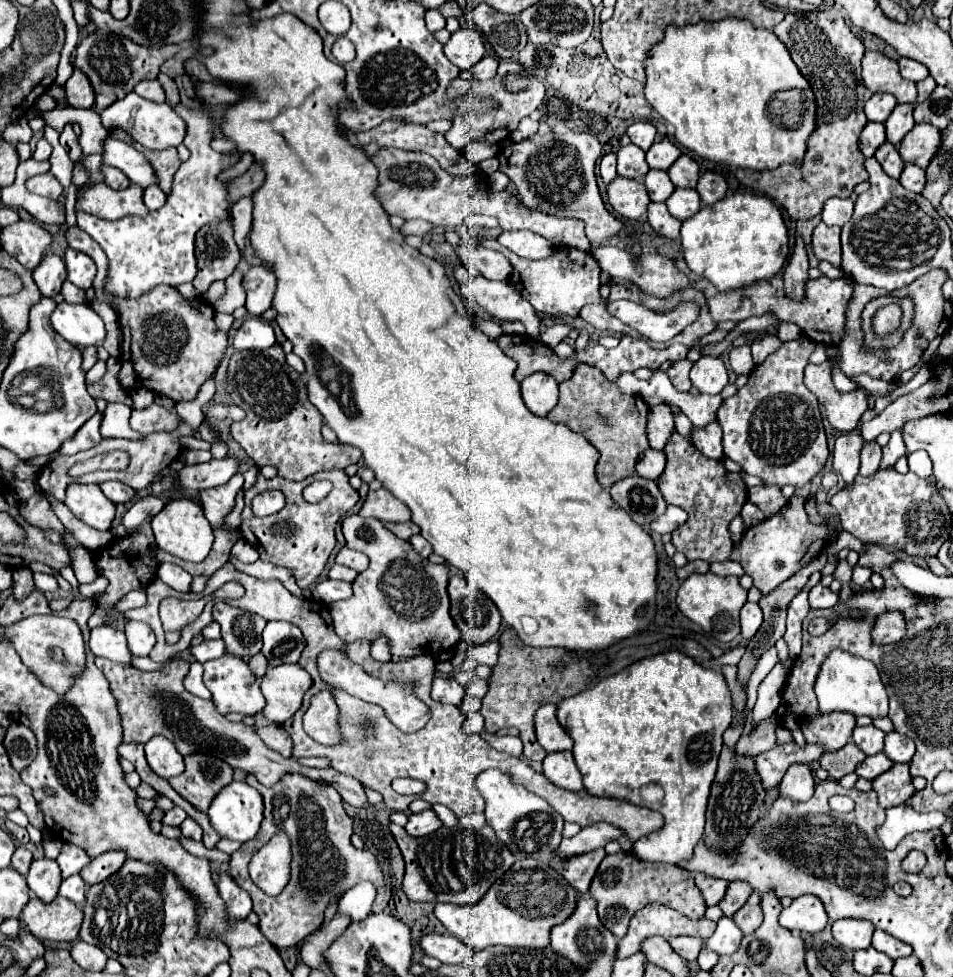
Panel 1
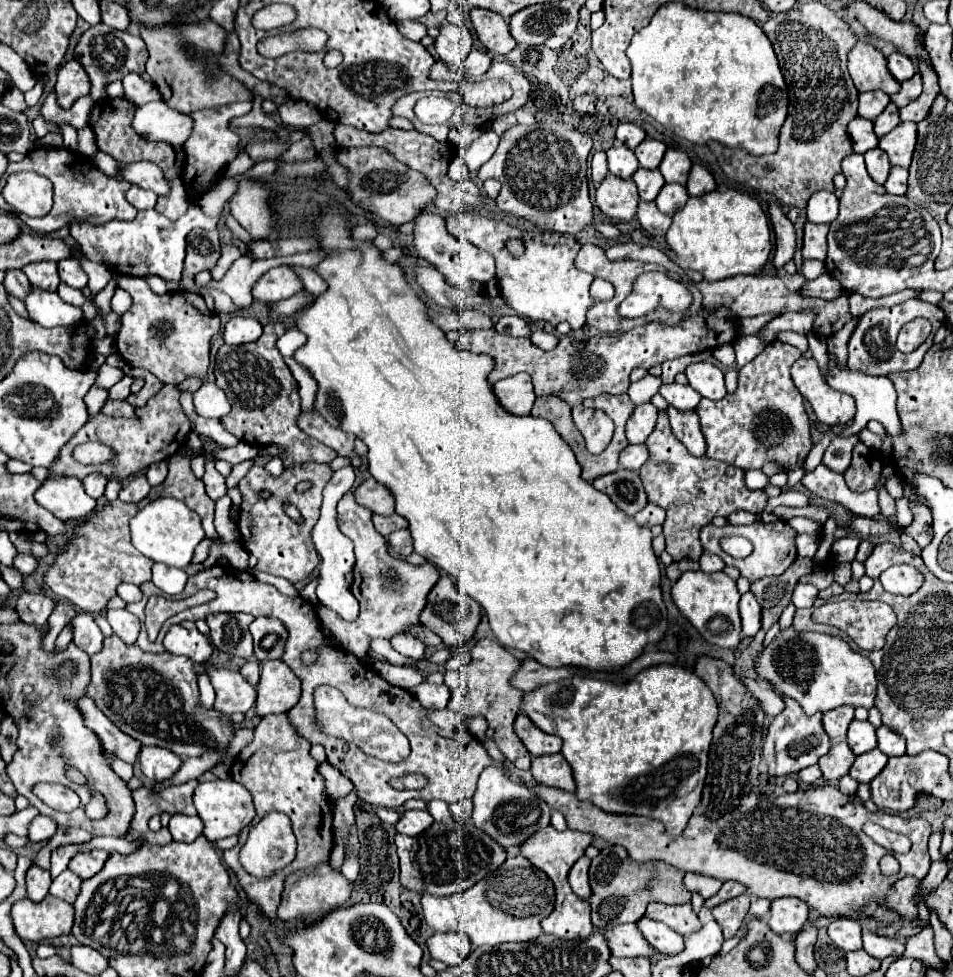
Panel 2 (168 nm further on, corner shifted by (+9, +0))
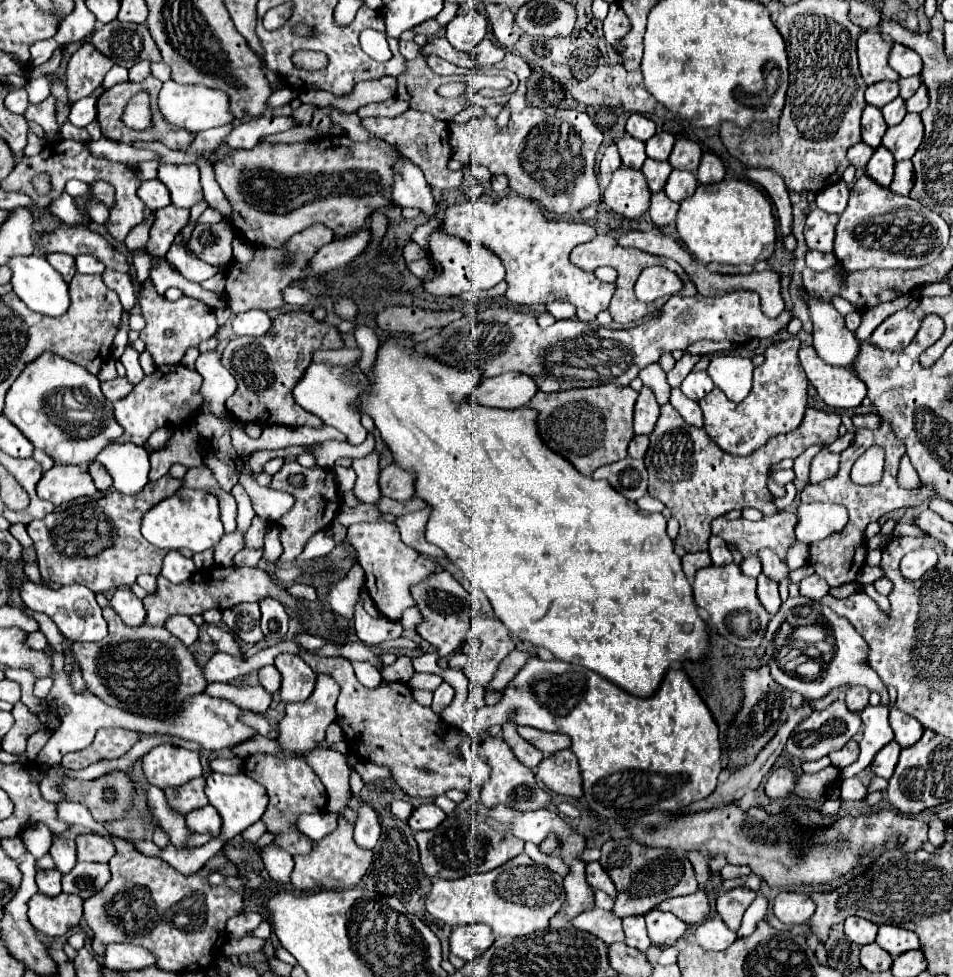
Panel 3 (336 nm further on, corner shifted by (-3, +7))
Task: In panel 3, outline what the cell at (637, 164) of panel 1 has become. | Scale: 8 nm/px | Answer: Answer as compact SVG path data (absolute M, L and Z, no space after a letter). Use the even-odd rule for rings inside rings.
M626 134L622 140L616 142L618 152L622 156L622 164L628 168L636 168L640 170L644 160L646 160L646 152L644 152L644 142L640 142L638 138L632 138L630 134Z

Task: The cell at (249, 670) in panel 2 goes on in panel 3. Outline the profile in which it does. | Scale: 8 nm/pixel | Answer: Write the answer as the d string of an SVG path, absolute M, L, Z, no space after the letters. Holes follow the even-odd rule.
M264 666L264 668L260 668L260 670L258 670L258 680L260 680L260 684L262 684L270 694L274 694L276 690L280 690L282 678L280 678L280 672L276 670L276 666Z

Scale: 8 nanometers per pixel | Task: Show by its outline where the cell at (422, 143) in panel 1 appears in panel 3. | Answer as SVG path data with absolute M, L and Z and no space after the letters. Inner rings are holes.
M406 110L404 114L396 118L366 118L362 120L362 126L378 136L380 140L394 144L406 158L410 158L416 166L422 168L426 182L436 190L450 190L458 188L462 184L462 172L452 172L446 168L450 160L450 144L448 144L448 126L440 120L436 120L428 112L418 110Z

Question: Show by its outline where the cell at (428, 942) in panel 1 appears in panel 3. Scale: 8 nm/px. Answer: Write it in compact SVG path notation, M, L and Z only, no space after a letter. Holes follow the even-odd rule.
M488 924L456 926L450 934L450 950L462 960L474 960L494 944L492 928Z

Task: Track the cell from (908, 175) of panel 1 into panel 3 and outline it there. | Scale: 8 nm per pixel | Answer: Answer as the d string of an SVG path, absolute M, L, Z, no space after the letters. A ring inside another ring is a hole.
M910 160L896 162L894 180L892 180L892 184L890 184L890 190L892 190L894 194L908 196L908 192L910 192L912 186L914 186L914 166L910 164Z

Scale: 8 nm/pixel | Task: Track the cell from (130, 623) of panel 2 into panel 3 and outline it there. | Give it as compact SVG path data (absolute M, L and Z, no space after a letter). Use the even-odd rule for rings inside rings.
M118 588L110 600L110 606L118 612L118 616L132 626L146 622L146 610L140 598L130 588Z

